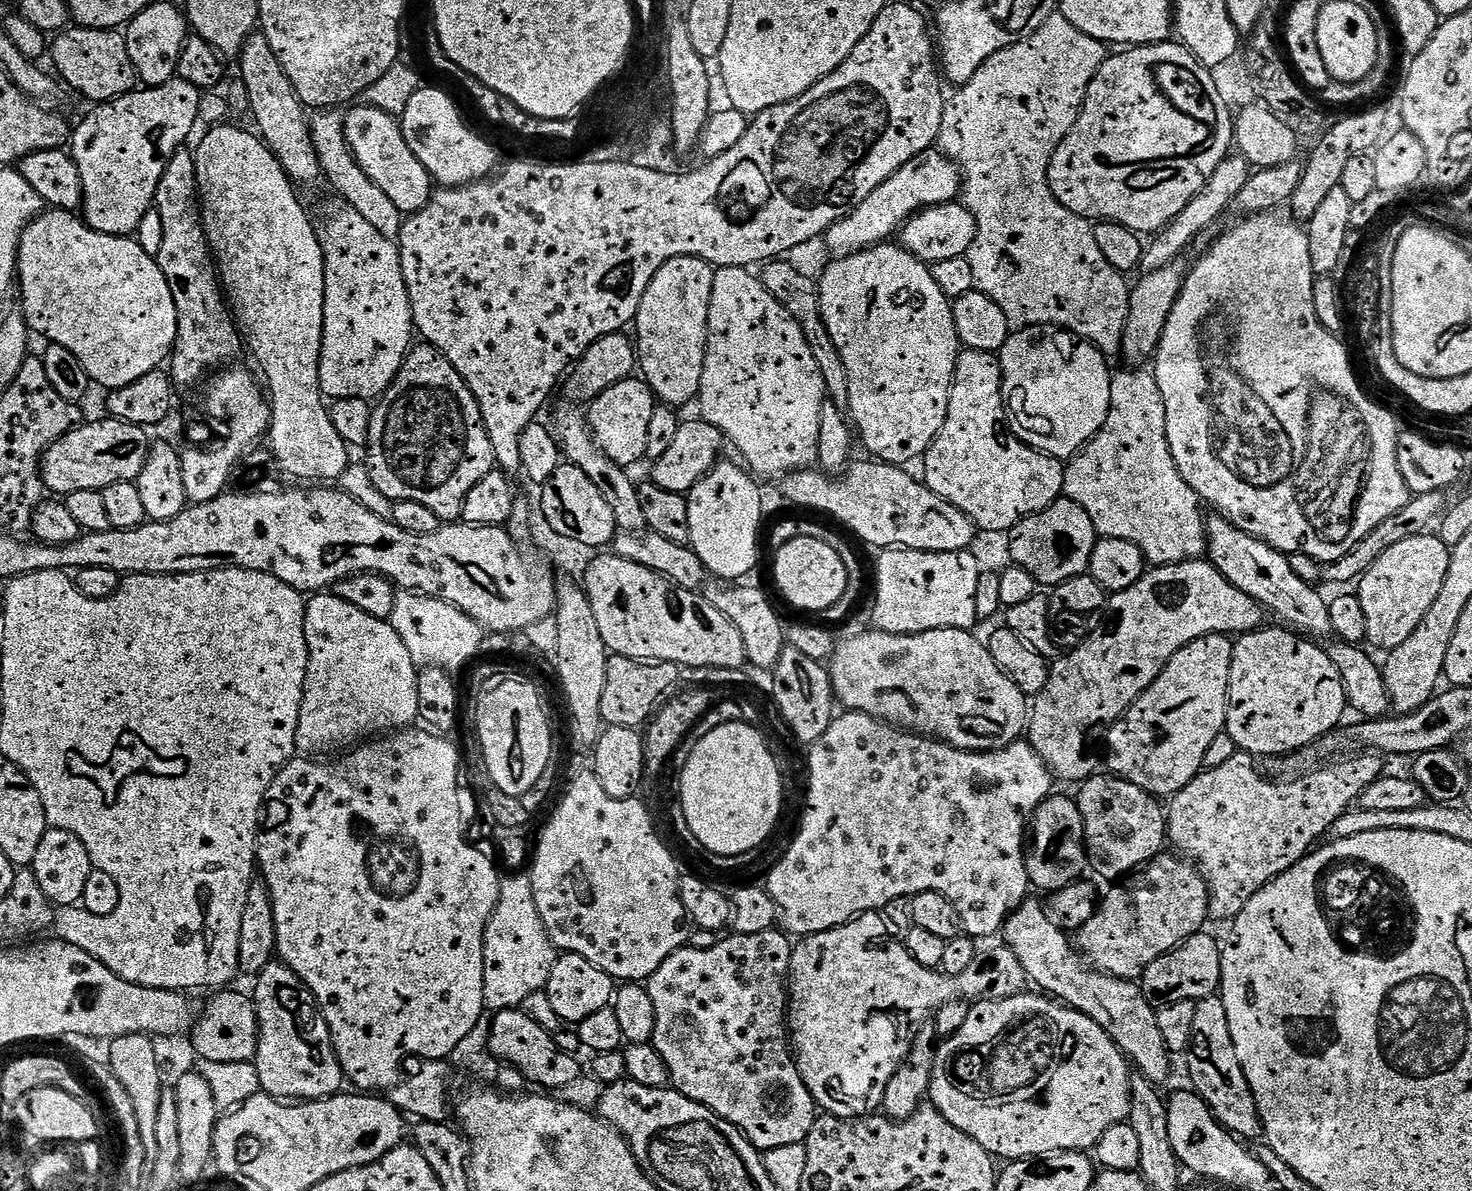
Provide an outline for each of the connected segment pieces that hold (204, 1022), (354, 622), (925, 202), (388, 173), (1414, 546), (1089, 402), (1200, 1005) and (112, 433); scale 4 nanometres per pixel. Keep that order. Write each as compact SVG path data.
M220 990L216 996L204 1008L204 1013L199 1013L198 1019L192 1025L190 1037L194 1050L201 1061L209 1064L252 1064L258 1050L258 1038L260 1037L260 1023L256 1013L256 1005L251 995L243 996L240 992L228 992L232 990Z
M316 594L305 603L308 669L296 735L297 753L316 758L319 752L340 754L381 734L403 730L418 720L418 665L410 658L406 642L388 620L379 620L334 594Z
M939 147L928 148L918 158L910 158L902 170L895 172L874 194L869 194L861 204L855 205L847 214L841 215L836 223L828 227L822 243L833 253L833 257L849 256L862 248L891 241L903 229L910 217L937 204L949 204L962 192L962 177L959 166L945 156Z
M367 102L349 107L343 117L346 142L362 170L366 170L370 182L374 182L374 186L378 186L378 190L382 190L382 194L386 194L402 214L411 214L426 207L432 200L434 181L426 166L414 158L414 150L406 146L400 120Z
M1425 534L1406 538L1398 546L1390 546L1370 570L1358 581L1358 595L1362 610L1366 613L1367 643L1376 648L1391 650L1402 646L1414 630L1426 618L1426 610L1434 606L1434 598L1446 582L1446 570L1450 566L1451 551L1440 541L1439 535Z
M1022 328L1009 335L998 355L1004 379L1004 406L1008 414L1008 426L1023 444L1067 462L1096 437L1098 430L1102 430L1110 410L1114 372L1108 369L1109 361L1104 353L1098 351L1089 340L1075 336L1065 328Z
M1219 995L1207 996L1196 1001L1194 1010L1194 1034L1186 1053L1188 1076L1197 1096L1207 1102L1208 1108L1216 1115L1216 1121L1227 1132L1241 1141L1259 1141L1264 1135L1260 1111L1254 1102L1254 1094L1246 1082L1246 1074L1234 1054L1234 1042L1230 1038L1230 1022L1226 1022L1226 1006Z
M89 419L44 451L40 474L49 493L63 498L74 494L74 490L98 492L106 486L114 486L114 482L135 482L142 474L150 447L149 433L125 420L103 419Z

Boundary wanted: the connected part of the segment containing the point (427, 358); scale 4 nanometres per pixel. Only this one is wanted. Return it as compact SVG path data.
M420 342L420 345L417 343L408 352L404 359L404 364L398 370L397 376L393 378L392 384L375 401L369 424L369 434L366 443L367 450L367 479L372 480L386 498L393 502L398 500L422 502L422 506L427 506L429 510L434 510L434 514L438 514L438 518L442 522L459 521L464 515L466 494L470 494L470 490L474 490L474 486L478 486L478 482L482 482L482 478L486 478L486 474L490 474L497 467L496 459L494 458L494 446L490 446L490 434L486 434L486 426L482 422L482 414L480 413L476 396L468 389L466 382L458 374L458 370L454 370L454 366L450 366L448 359L427 342Z

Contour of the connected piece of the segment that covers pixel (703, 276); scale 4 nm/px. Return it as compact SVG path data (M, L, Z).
M679 256L678 258L670 258L670 262L666 262L662 266L662 270L658 270L654 274L654 278L650 282L650 286L646 286L646 294L642 294L642 306L638 310L634 321L634 329L636 328L636 336L634 335L634 343L636 345L636 354L638 357L638 372L642 379L652 388L652 393L656 395L657 401L661 404L670 404L673 408L683 409L683 404L688 404L697 399L702 386L702 370L706 362L706 346L708 345L708 311L710 310L710 294L712 293L712 273L714 269L702 258L697 256Z

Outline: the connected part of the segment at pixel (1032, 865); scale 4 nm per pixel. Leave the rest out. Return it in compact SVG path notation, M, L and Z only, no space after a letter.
M1053 794L1041 802L1032 815L1030 835L1026 840L1026 859L1031 887L1041 888L1044 894L1062 890L1062 886L1070 886L1085 875L1084 823L1079 803L1075 799L1067 800L1064 796Z

